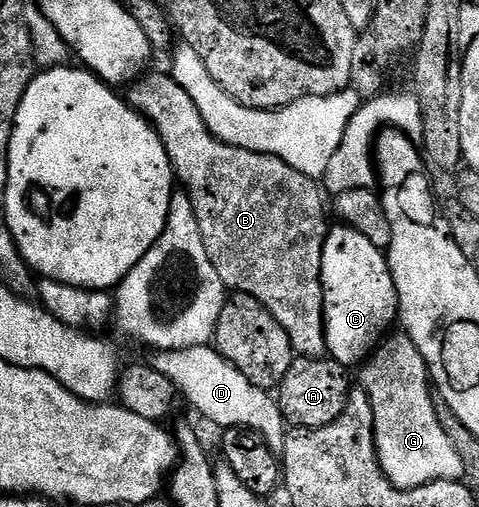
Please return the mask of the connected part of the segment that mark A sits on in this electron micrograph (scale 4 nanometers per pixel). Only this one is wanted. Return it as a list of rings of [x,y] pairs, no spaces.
[[[330,356],[296,357],[277,387],[277,401],[288,427],[316,430],[333,424],[333,420],[337,420],[337,416],[341,416],[341,412],[347,407],[347,396],[353,389],[353,383],[347,379],[347,374],[348,367],[342,366]]]

